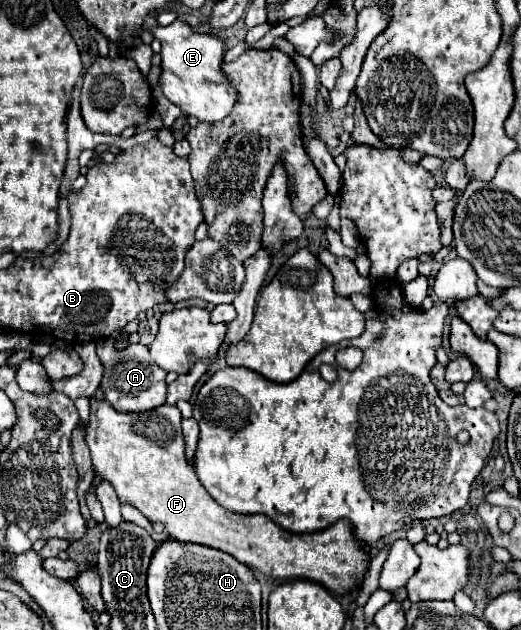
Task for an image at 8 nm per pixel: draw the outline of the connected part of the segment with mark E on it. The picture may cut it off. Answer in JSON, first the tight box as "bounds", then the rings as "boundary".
{"bounds":[144,16,236,122],"boundary":[[[150,16],[144,28],[152,32],[162,44],[162,92],[174,102],[186,116],[194,116],[200,122],[224,120],[236,106],[236,88],[222,70],[224,64],[224,42],[214,34],[196,34],[186,22],[174,20],[170,26],[158,26],[156,18]]]}

